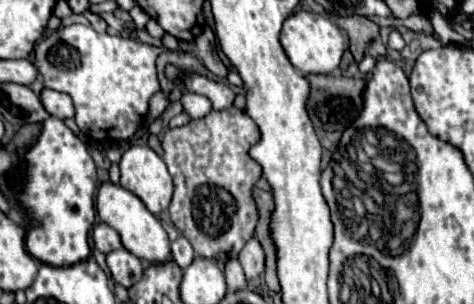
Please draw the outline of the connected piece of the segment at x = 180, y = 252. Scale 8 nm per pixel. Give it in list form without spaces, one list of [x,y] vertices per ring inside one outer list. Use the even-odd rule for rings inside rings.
[[[180,236],[178,240],[172,242],[172,256],[174,256],[174,262],[176,262],[182,270],[188,268],[190,262],[194,260],[194,250],[192,250],[190,242],[188,242],[184,236]]]

